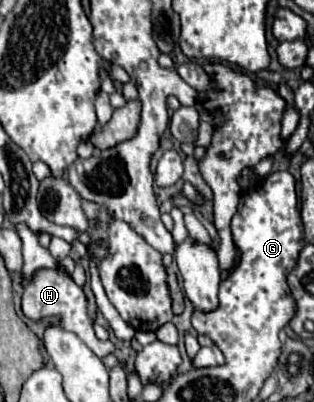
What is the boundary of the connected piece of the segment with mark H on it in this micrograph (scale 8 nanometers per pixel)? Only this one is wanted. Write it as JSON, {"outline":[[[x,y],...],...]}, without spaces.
{"outline":[[[42,269],[36,273],[34,281],[24,289],[22,311],[30,319],[56,319],[66,331],[76,333],[92,349],[92,353],[100,359],[116,351],[112,341],[98,341],[96,339],[92,323],[90,323],[88,313],[86,313],[86,297],[84,297],[82,289],[68,275],[64,275],[60,269],[50,269],[50,271]]]}

